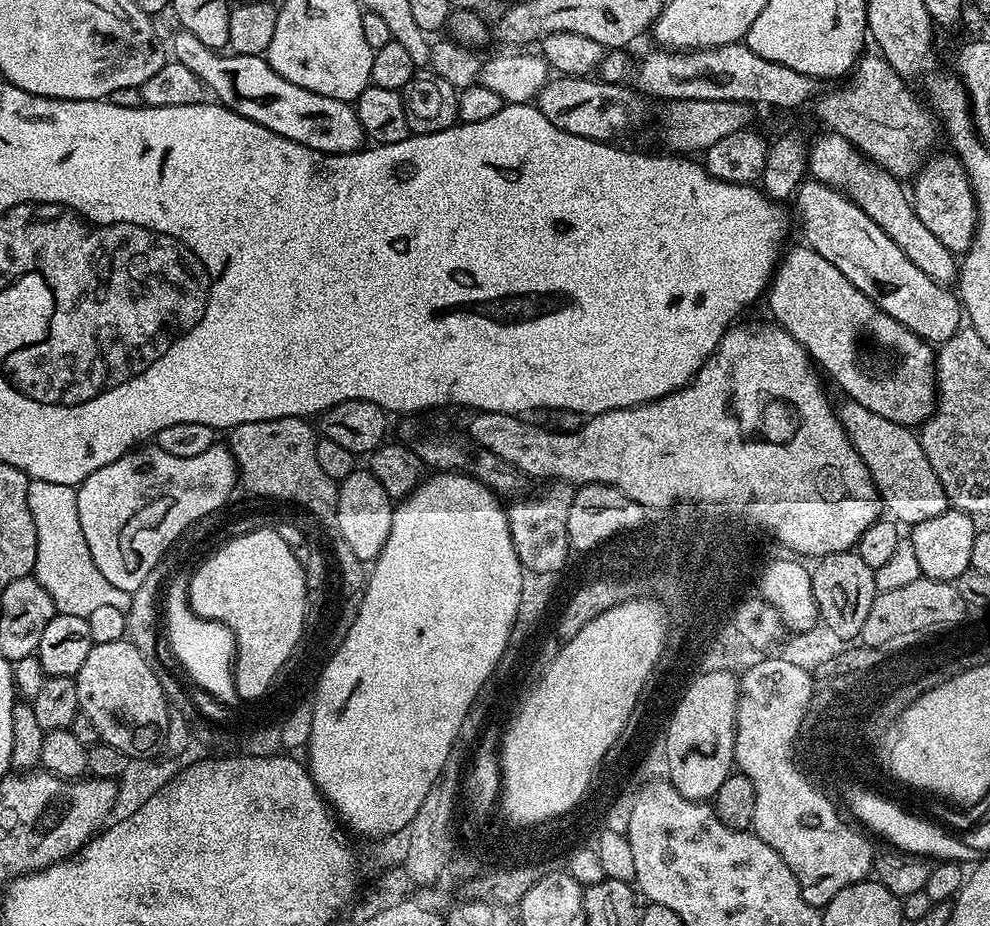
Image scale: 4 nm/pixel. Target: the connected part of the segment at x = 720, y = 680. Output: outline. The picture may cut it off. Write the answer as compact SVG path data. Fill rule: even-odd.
M707 676L692 688L676 712L668 738L668 756L672 776L679 784L678 794L682 794L682 798L697 802L711 801L718 786L733 775L736 759L736 712L732 708L734 696L735 688L728 676Z

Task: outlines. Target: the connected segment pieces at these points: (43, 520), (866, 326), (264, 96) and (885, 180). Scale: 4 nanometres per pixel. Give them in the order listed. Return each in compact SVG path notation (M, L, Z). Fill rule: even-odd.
M29 480L26 502L34 518L34 530L38 534L34 578L44 587L46 594L50 594L57 613L84 616L86 610L94 606L118 606L118 610L127 613L132 601L130 593L118 590L118 586L110 586L110 582L102 578L102 570L94 566L94 558L90 558L90 546L86 546L86 534L82 534L82 522L78 522L76 488L71 483L64 484L57 480Z
M807 246L787 249L776 265L767 300L771 319L807 350L829 381L836 380L847 399L905 426L923 425L932 416L937 406L933 345L890 318L822 254Z
M183 30L177 33L172 40L175 63L194 70L205 89L211 95L213 92L216 95L213 97L224 107L242 114L242 118L250 118L266 126L266 130L282 134L282 138L290 138L319 152L359 152L365 143L362 122L358 122L356 109L349 101L326 98L322 94L302 90L302 86L294 86L294 82L286 82L286 78L269 66L264 56L221 54L202 46L194 34Z
M825 131L823 135L812 145L809 143L806 148L807 171L811 179L819 180L831 188L837 188L839 192L849 196L867 216L874 218L874 222L882 226L882 230L886 230L886 238L894 238L894 246L898 246L898 250L902 250L902 254L906 254L906 258L910 258L910 262L914 262L914 266L918 266L922 274L938 281L939 284L951 285L951 280L953 283L958 276L957 257L950 250L946 250L946 246L942 246L942 242L938 242L938 238L934 238L934 234L926 230L926 226L922 226L922 218L918 218L905 185L903 188L900 185L903 183L897 177L862 155L837 132Z

